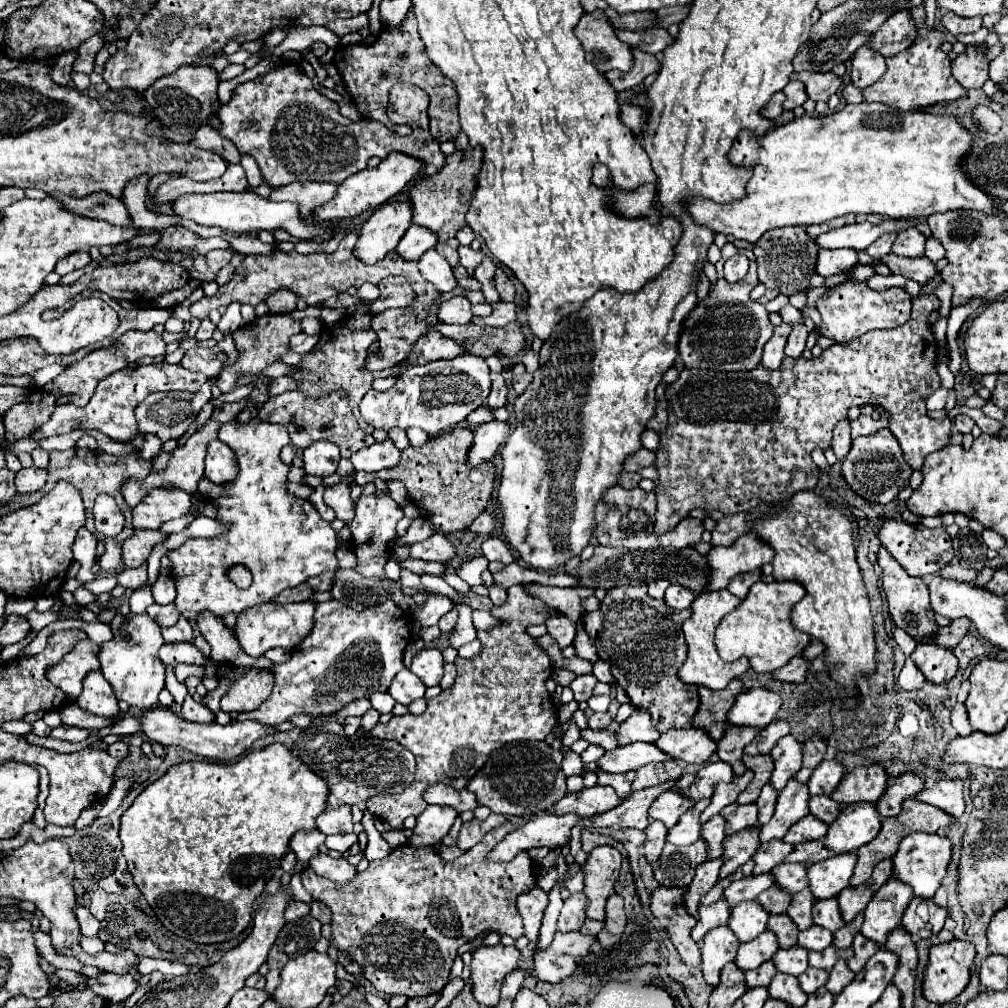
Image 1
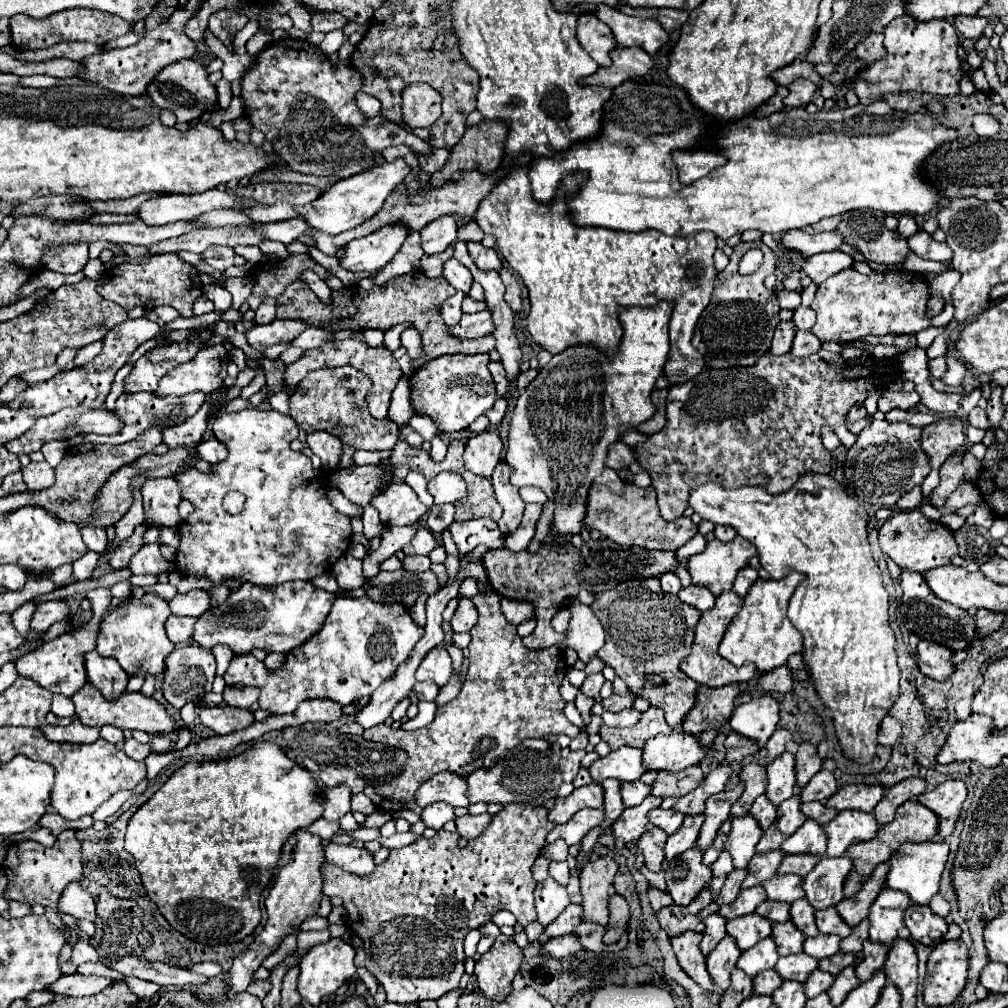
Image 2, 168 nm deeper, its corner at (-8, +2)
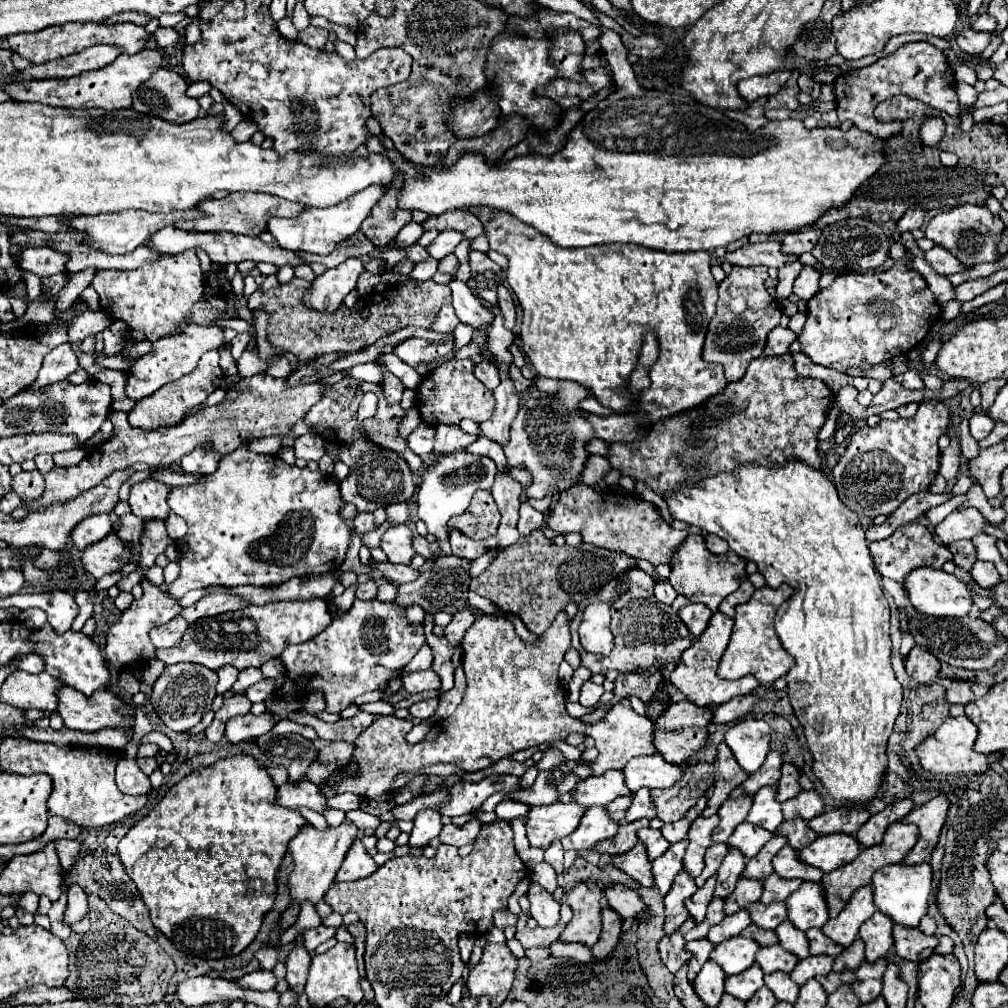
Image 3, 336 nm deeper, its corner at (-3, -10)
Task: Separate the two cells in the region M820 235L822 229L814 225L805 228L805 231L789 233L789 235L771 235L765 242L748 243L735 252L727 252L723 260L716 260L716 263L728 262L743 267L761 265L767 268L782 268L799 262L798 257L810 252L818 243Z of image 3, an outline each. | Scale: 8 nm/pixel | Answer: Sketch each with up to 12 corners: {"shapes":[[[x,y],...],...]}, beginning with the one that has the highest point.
{"shapes":[[[822,229],[782,234],[783,252],[796,256],[810,252]],[[781,236],[748,243],[723,260],[743,267],[778,269],[799,262],[783,252]]]}

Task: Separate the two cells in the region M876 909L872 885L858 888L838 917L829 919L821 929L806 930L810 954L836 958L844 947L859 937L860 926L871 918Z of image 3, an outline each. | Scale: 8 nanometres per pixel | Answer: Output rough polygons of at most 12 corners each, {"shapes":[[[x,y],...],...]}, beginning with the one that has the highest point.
{"shapes":[[[872,885],[854,892],[840,915],[822,926],[849,946],[876,909]],[[820,928],[806,930],[811,955],[833,959],[844,951]]]}

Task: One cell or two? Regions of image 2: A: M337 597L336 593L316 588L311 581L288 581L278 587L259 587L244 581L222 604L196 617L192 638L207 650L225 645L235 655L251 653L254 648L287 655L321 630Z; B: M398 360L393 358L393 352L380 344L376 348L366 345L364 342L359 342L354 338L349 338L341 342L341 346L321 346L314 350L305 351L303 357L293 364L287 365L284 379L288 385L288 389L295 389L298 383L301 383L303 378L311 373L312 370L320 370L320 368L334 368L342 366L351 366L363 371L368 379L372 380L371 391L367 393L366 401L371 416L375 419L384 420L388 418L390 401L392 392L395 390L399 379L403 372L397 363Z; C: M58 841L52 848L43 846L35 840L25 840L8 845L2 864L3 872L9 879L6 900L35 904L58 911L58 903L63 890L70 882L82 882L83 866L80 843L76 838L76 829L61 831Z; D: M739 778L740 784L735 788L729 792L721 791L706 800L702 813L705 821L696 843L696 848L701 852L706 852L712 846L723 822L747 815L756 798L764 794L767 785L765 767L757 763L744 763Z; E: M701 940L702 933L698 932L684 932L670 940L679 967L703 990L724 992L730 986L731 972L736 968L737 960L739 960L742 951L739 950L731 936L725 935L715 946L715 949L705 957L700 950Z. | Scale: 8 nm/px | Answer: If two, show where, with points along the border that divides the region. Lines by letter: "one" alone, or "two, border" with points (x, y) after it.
A: one
B: one
C: one
D: two, border (741, 782), (742, 791), (730, 808), (730, 818)
E: two, border (706, 957), (706, 971), (717, 990)

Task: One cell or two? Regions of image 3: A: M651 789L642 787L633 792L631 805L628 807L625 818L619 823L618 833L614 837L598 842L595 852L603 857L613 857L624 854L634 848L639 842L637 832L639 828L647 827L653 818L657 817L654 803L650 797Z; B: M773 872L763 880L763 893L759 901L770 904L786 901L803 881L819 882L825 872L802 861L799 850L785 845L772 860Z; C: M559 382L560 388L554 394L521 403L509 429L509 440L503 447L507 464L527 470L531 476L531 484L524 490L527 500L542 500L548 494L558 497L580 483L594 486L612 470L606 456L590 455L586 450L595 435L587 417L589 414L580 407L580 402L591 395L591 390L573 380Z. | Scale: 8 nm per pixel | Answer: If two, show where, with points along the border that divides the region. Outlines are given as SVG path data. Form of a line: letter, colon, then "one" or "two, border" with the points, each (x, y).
A: two, border (650, 820), (647, 817), (640, 817), (633, 821), (622, 822)
B: two, border (773, 871), (785, 878), (803, 880)
C: two, border (590, 455), (585, 461), (584, 470), (581, 473), (581, 482)

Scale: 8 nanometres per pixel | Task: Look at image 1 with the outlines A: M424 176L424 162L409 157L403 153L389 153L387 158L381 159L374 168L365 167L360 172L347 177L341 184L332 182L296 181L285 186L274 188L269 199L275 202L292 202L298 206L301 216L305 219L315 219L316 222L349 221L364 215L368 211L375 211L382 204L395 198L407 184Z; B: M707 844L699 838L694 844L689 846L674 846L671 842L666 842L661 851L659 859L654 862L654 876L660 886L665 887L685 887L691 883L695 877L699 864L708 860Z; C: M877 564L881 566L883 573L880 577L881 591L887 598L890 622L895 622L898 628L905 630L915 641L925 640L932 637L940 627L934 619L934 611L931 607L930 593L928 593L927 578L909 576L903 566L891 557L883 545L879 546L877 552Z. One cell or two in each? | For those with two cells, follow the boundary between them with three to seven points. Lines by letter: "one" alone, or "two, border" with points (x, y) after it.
A: two, border (339, 184), (332, 197), (314, 210), (312, 218)
B: one
C: one

